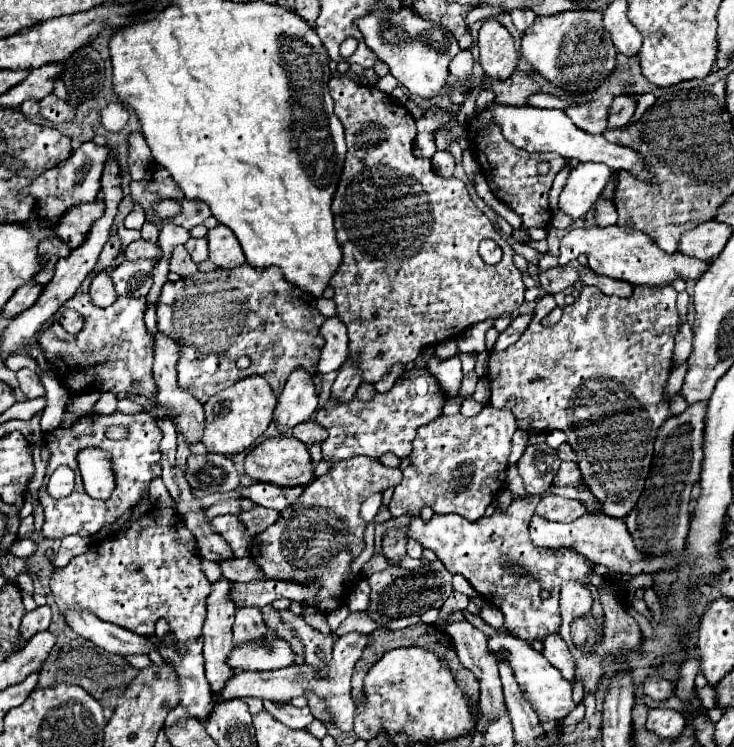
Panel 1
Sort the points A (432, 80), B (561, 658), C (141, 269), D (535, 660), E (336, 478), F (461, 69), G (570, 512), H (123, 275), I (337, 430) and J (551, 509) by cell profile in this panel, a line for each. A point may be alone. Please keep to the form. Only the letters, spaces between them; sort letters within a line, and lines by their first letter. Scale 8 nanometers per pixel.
A
B
C H
D
E
F
G J
I

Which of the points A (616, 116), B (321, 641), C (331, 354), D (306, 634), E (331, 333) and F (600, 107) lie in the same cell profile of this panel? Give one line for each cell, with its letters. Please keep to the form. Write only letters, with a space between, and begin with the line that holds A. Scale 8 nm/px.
A
B D
C E
F

